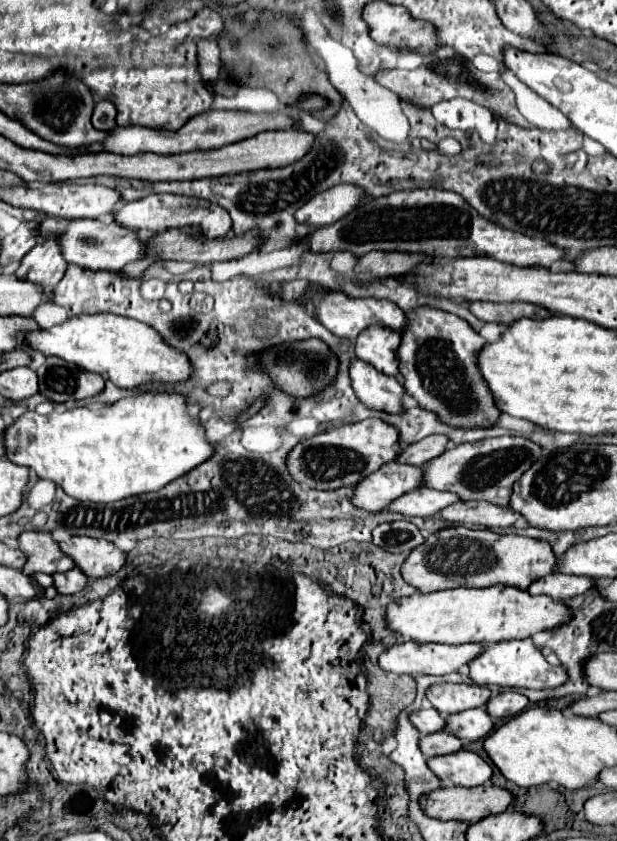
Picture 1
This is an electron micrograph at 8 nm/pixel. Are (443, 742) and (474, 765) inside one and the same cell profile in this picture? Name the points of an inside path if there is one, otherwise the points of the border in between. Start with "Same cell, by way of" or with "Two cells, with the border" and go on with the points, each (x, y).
Two cells, with the border (427, 759), (437, 755), (453, 754), (465, 747)

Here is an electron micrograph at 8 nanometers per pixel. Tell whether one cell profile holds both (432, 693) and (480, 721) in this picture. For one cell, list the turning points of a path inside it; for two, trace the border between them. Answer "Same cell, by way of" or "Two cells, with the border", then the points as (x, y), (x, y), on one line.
Two cells, with the border (445, 718), (447, 718), (449, 715), (457, 714), (461, 711), (466, 711), (477, 707), (486, 708)

